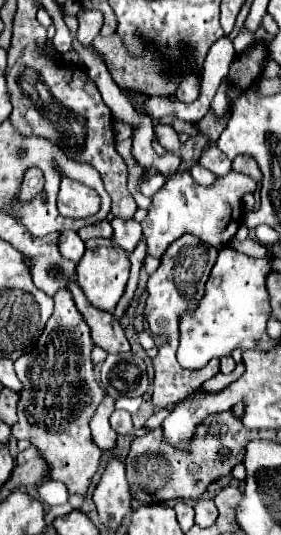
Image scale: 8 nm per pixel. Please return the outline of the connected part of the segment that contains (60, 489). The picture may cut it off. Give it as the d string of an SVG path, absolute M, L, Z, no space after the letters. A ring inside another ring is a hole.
M43 482L43 486L37 486L37 492L39 492L39 498L49 504L49 506L57 506L57 504L65 504L69 494L67 494L67 488L61 484L61 482Z

